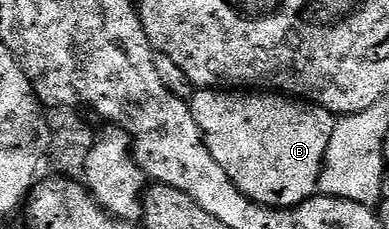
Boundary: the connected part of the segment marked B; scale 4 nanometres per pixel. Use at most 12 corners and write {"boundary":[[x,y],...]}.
{"boundary":[[258,90],[188,103],[250,200],[319,195],[333,112]]}

